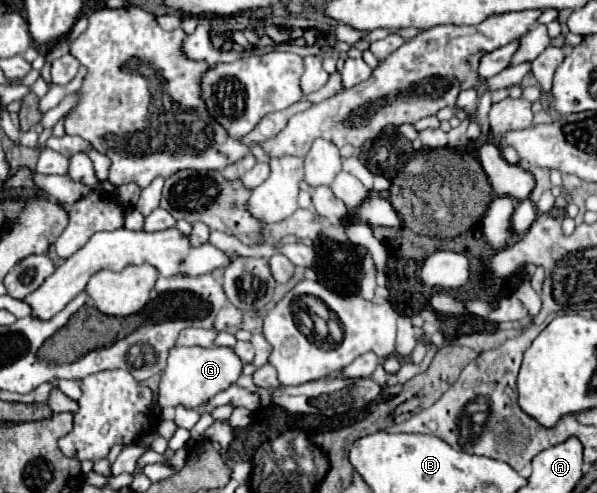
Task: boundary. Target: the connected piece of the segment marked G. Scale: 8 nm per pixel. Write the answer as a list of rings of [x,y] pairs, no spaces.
[[[175,345],[169,351],[169,359],[167,359],[167,367],[161,373],[161,381],[159,381],[159,407],[177,407],[183,405],[187,409],[195,409],[203,403],[207,403],[213,395],[217,395],[219,391],[225,391],[225,387],[233,385],[239,375],[241,375],[241,359],[235,355],[233,349],[229,347],[181,347]]]

